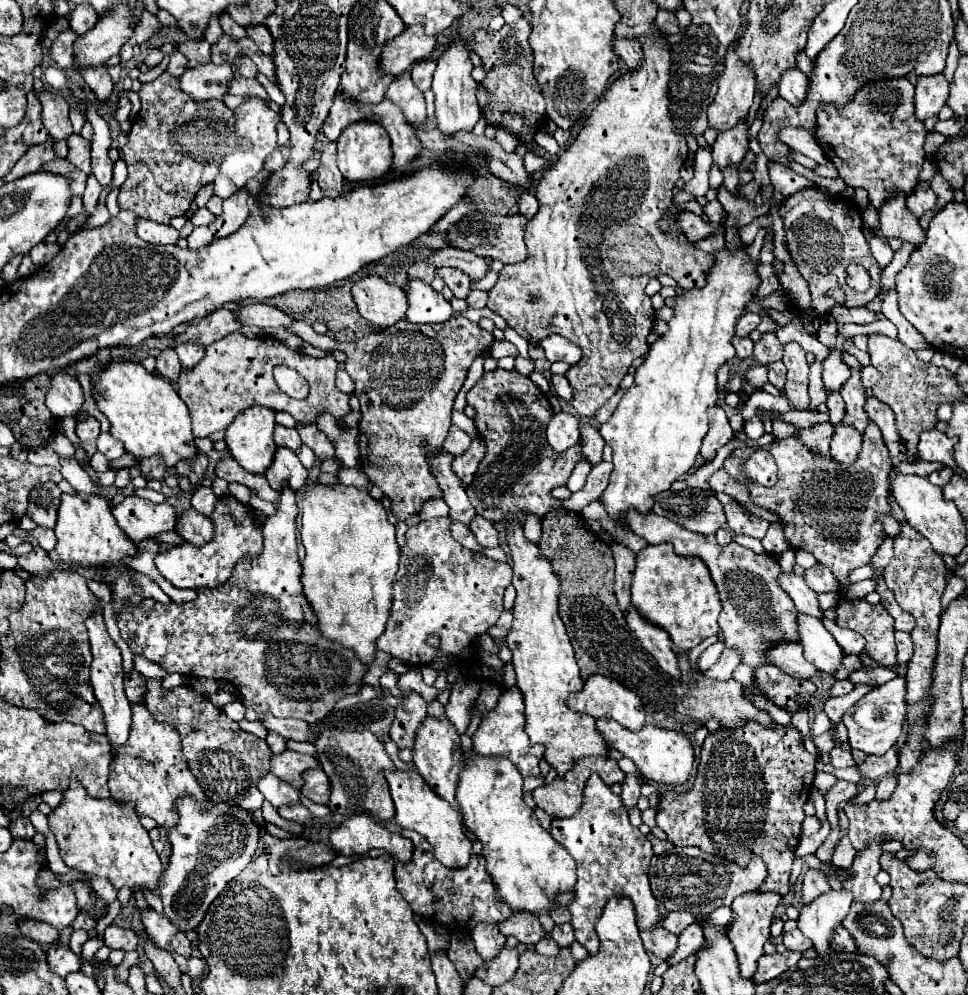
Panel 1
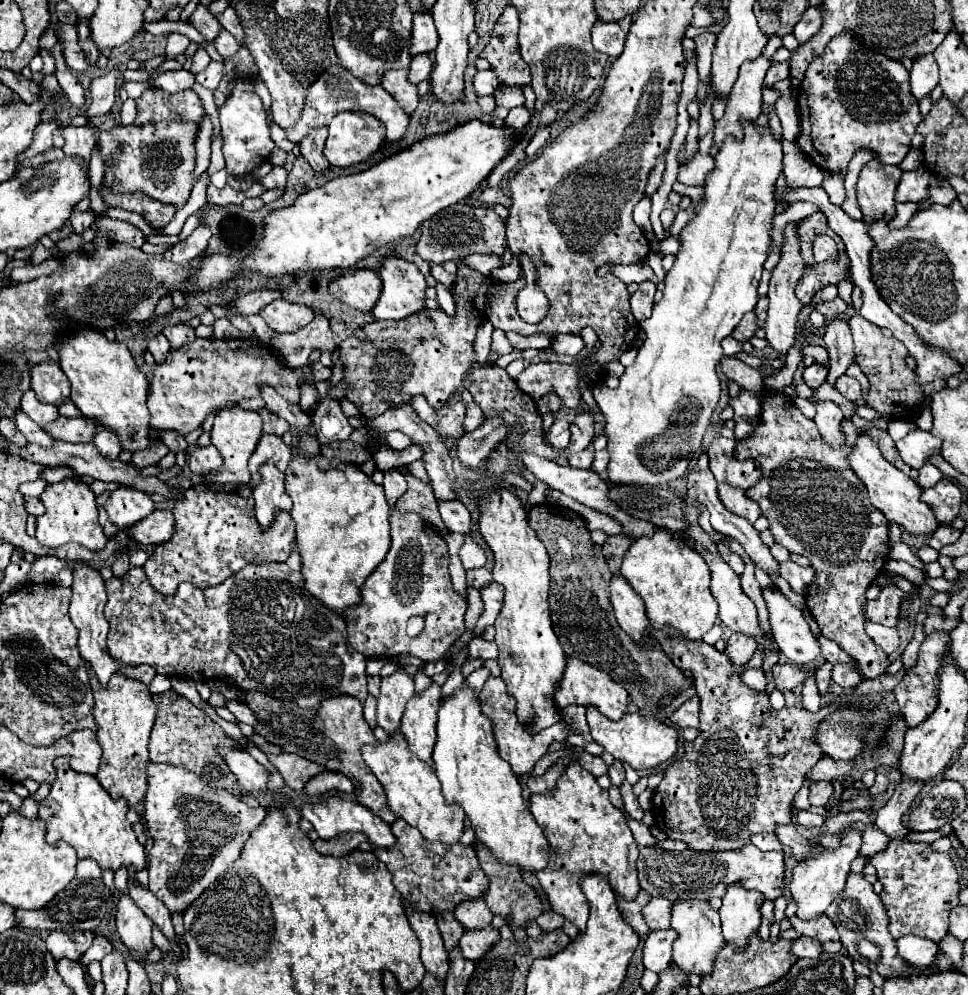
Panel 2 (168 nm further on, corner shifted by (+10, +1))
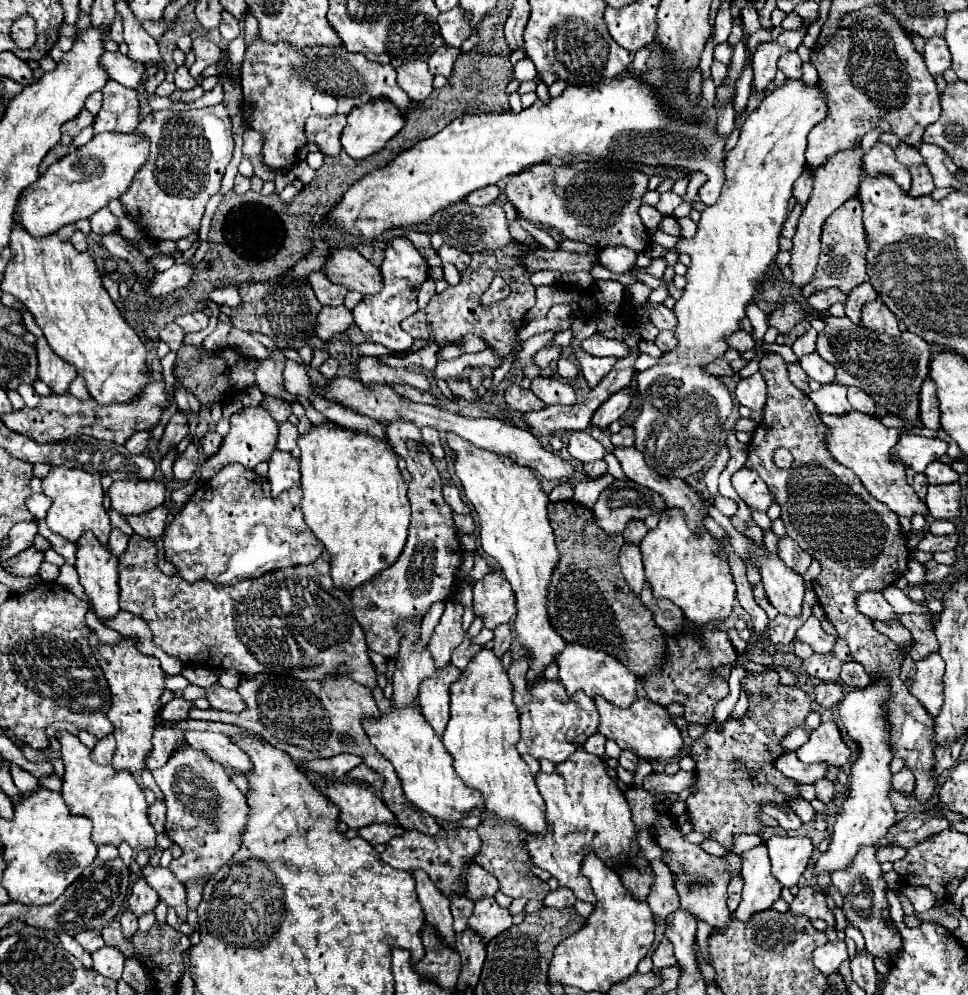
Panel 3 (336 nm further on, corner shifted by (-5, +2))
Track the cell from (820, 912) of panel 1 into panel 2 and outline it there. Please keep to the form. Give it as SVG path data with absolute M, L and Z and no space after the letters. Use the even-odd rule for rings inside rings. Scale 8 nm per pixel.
M849 828L839 838L841 838L841 846L837 850L825 850L823 848L823 852L815 860L801 862L793 868L793 878L791 878L789 890L793 894L793 902L797 904L797 918L799 920L819 918L821 914L825 914L829 904L833 900L837 900L841 896L841 892L845 890L845 880L847 880L847 874L849 874L849 866L861 850L861 832Z

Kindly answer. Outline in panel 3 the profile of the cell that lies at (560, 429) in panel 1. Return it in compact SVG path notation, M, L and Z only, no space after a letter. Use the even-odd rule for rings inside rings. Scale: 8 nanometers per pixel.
M574 431L570 435L568 451L570 451L572 457L576 457L582 463L598 461L598 459L604 459L604 455L606 455L604 445L600 441L596 441L594 437L590 437L588 433L584 433L584 431Z

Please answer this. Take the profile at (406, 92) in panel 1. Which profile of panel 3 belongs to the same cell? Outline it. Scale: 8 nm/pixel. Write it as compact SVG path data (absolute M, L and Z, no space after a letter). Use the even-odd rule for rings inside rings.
M412 61L412 63L400 65L396 73L398 73L398 85L408 93L412 101L420 103L432 93L434 75L428 71L426 61Z

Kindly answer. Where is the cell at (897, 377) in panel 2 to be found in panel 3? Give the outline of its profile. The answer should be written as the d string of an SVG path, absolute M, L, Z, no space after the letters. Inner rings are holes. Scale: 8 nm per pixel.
M880 299L870 301L862 307L862 323L868 329L884 331L884 333L890 333L890 335L900 335L896 317L890 313L890 309Z

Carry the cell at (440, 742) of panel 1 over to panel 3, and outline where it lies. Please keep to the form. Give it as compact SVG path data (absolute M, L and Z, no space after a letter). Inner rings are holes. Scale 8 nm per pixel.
M452 663L434 671L432 677L420 683L418 703L432 729L442 735L450 719L450 685L460 677L460 669Z

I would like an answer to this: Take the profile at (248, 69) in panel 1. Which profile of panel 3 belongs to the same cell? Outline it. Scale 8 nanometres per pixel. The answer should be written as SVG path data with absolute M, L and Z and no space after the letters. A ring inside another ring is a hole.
M226 9L222 11L222 21L220 21L220 33L226 41L232 41L240 35L240 27L238 27L238 19L234 15L230 15Z

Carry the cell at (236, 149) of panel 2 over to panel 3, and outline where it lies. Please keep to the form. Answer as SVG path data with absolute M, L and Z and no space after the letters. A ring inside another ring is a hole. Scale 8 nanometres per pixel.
M260 35L246 47L240 63L240 85L246 109L244 121L254 131L264 133L264 165L274 171L288 171L296 163L296 153L306 145L304 121L310 115L350 113L352 107L380 97L390 99L402 113L410 109L410 99L398 87L396 71L390 65L378 65L344 47L298 49L288 41L264 41Z

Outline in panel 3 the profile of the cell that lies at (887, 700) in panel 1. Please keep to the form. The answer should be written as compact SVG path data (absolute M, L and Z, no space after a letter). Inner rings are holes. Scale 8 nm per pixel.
M834 721L820 723L818 729L812 731L808 743L804 743L796 755L802 763L826 763L834 767L842 767L850 759L850 749L840 737L838 725Z

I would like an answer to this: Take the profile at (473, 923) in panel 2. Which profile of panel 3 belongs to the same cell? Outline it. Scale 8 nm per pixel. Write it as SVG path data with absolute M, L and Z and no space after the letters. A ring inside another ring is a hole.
M472 863L462 873L462 881L466 885L464 895L472 901L478 901L480 897L494 897L494 893L500 889L494 875L488 875L486 869Z

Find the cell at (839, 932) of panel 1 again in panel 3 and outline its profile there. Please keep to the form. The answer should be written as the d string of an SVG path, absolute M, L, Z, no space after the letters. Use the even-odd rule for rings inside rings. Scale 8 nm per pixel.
M800 887L794 901L790 903L790 911L796 915L806 915L808 919L824 919L828 927L834 927L834 913L828 909L824 893L814 887Z

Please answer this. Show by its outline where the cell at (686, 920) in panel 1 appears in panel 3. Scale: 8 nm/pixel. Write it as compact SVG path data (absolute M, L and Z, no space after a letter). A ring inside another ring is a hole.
M652 861L650 865L654 871L654 881L650 887L648 903L658 919L666 919L668 913L672 913L676 907L680 907L680 899L674 889L674 877L662 861Z

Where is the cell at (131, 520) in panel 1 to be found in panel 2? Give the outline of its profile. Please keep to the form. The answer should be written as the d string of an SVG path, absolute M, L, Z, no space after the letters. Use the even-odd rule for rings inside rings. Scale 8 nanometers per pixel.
M121 486L115 492L111 492L109 500L105 502L105 510L109 514L109 520L119 530L127 530L139 520L147 518L155 510L155 504L149 498L149 494Z

